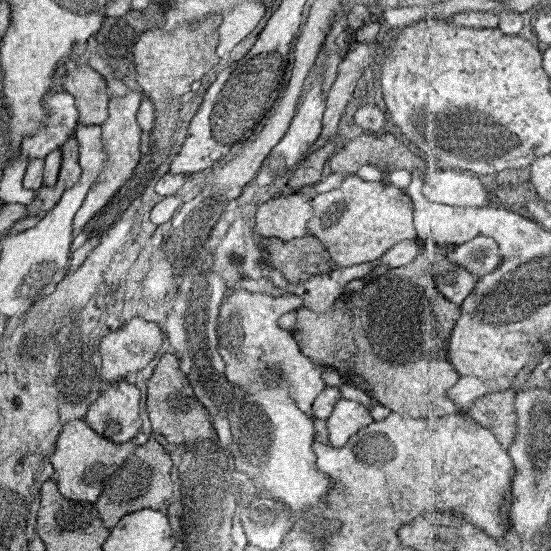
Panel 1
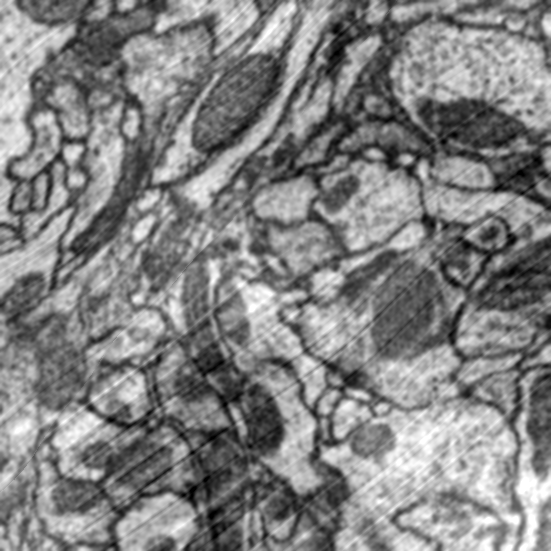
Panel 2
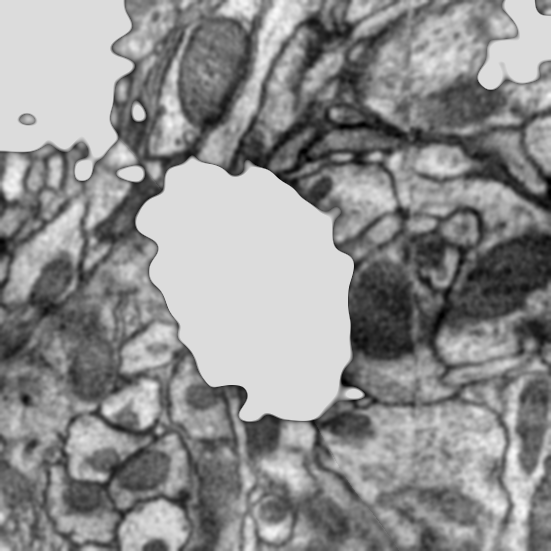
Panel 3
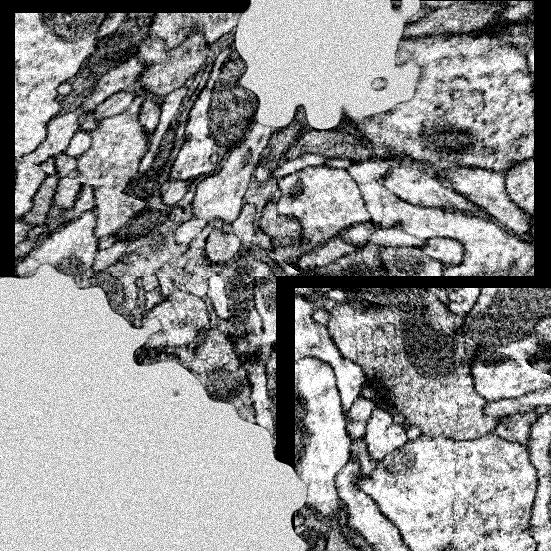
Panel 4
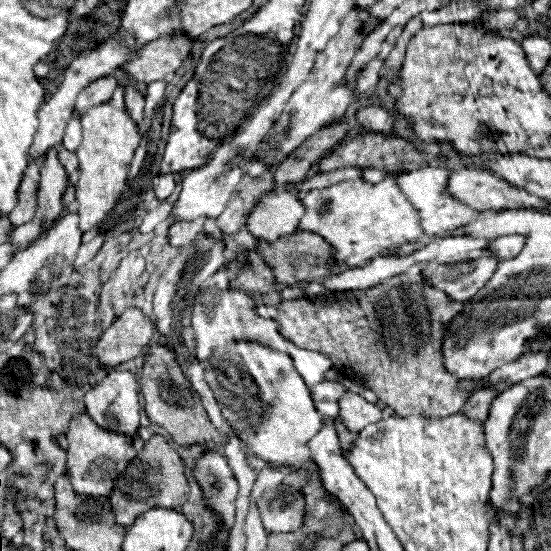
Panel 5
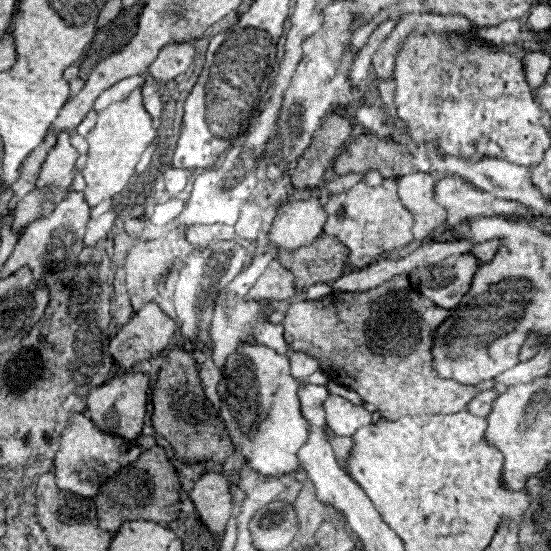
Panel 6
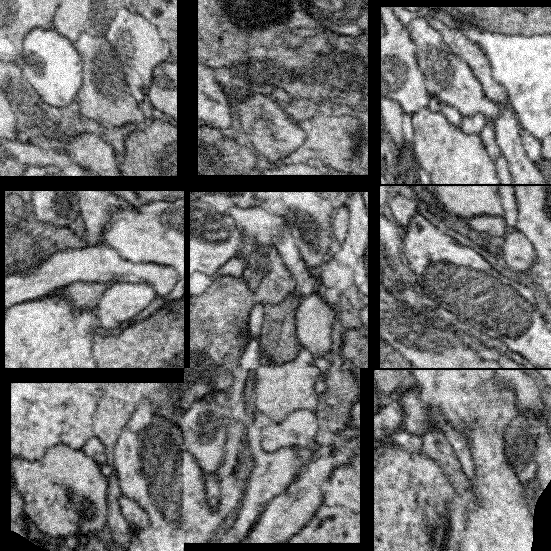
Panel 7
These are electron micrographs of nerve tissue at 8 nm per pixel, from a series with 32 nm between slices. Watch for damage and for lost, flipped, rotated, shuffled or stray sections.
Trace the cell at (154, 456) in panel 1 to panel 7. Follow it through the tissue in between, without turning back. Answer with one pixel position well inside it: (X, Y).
(106, 96)

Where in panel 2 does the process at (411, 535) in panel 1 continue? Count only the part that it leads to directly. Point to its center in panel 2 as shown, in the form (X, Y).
(466, 537)

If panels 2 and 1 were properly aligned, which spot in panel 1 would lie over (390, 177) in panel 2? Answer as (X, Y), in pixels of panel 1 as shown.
(383, 196)

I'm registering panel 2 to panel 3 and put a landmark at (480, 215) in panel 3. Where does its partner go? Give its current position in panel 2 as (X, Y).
(509, 223)

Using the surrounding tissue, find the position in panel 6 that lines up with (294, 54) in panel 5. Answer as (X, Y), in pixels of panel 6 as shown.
(283, 47)

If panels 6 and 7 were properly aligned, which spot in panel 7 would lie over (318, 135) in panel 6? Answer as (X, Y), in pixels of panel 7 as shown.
(393, 356)

